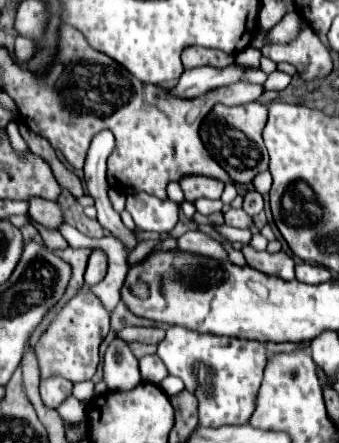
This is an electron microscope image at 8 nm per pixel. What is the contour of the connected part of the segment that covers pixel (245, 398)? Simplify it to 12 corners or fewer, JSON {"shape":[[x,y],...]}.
{"shape":[[172,325],[158,345],[204,427],[244,425],[260,341]]}

